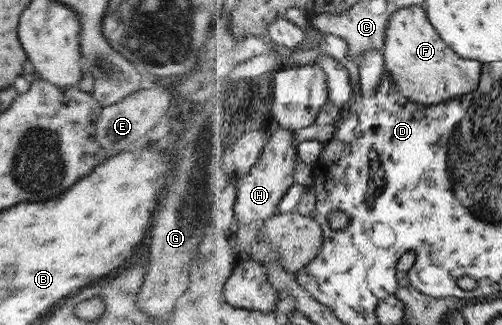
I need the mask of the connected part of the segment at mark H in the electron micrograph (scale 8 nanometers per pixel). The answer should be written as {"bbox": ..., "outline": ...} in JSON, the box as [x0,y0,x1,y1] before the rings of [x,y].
{"bbox":[236,128,298,228],"outline":[[[269,128],[270,140],[265,147],[261,160],[250,175],[239,181],[239,197],[236,203],[237,228],[249,226],[258,221],[269,221],[279,212],[282,200],[296,184],[294,173],[298,163],[298,149],[295,146],[296,131],[283,128]]]}

